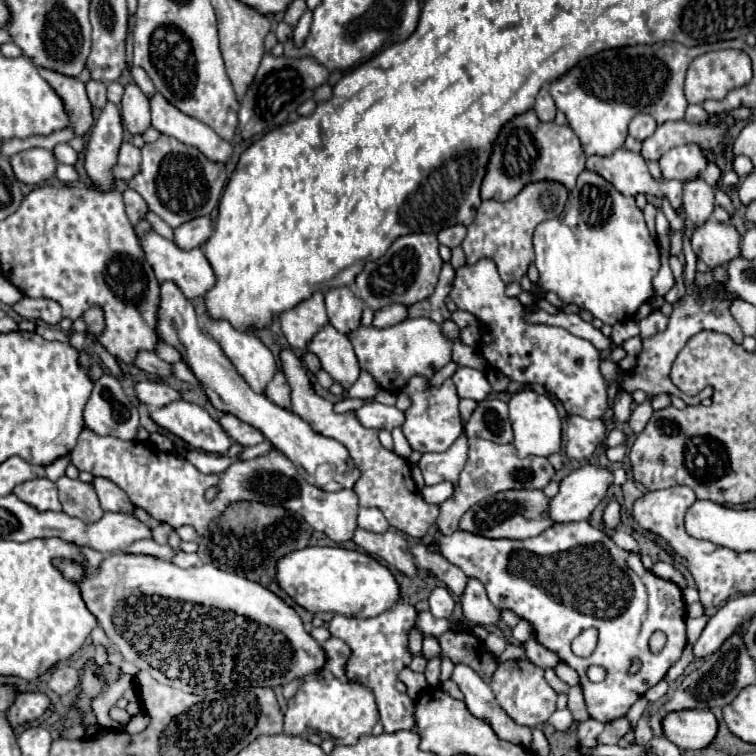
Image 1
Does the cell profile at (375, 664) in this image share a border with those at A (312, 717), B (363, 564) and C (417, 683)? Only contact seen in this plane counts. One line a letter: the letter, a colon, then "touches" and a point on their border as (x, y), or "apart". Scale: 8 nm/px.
A: touches (371, 692)
B: touches (367, 617)
C: touches (400, 670)

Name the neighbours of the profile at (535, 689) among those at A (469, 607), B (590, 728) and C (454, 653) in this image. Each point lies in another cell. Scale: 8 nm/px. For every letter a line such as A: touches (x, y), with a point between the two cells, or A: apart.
A: apart
B: apart
C: touches (493, 673)

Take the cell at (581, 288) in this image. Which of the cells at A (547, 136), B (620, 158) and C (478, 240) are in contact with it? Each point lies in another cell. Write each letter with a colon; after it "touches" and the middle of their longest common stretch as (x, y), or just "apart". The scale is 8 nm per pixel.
A: touches (577, 179)
B: touches (610, 183)
C: touches (542, 222)

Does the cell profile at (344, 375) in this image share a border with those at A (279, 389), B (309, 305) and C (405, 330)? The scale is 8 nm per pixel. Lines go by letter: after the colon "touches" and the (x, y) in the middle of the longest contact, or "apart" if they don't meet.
A: apart
B: touches (314, 334)
C: touches (354, 351)

